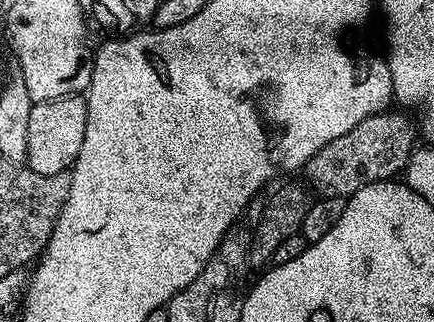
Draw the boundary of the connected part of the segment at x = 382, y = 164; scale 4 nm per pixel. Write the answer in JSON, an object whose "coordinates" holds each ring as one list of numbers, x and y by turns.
{"coordinates":[[390,112,373,113,371,117,356,123,352,131,344,131,340,139,324,143,324,147,320,147,320,151,316,151,316,155,312,155,304,167,304,174,310,180,309,188,319,189,317,192,324,197,345,199,360,191,360,187,397,178,405,170,408,159,416,148,416,129,412,121,410,126,405,112]]}

